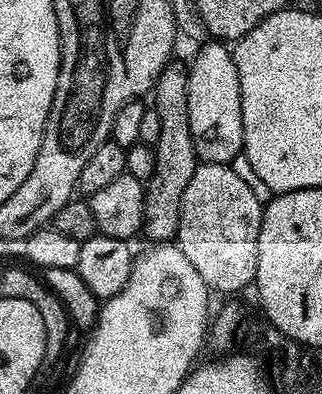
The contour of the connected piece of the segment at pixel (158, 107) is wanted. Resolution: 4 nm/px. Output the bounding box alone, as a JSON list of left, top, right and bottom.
[144,67,200,242]

